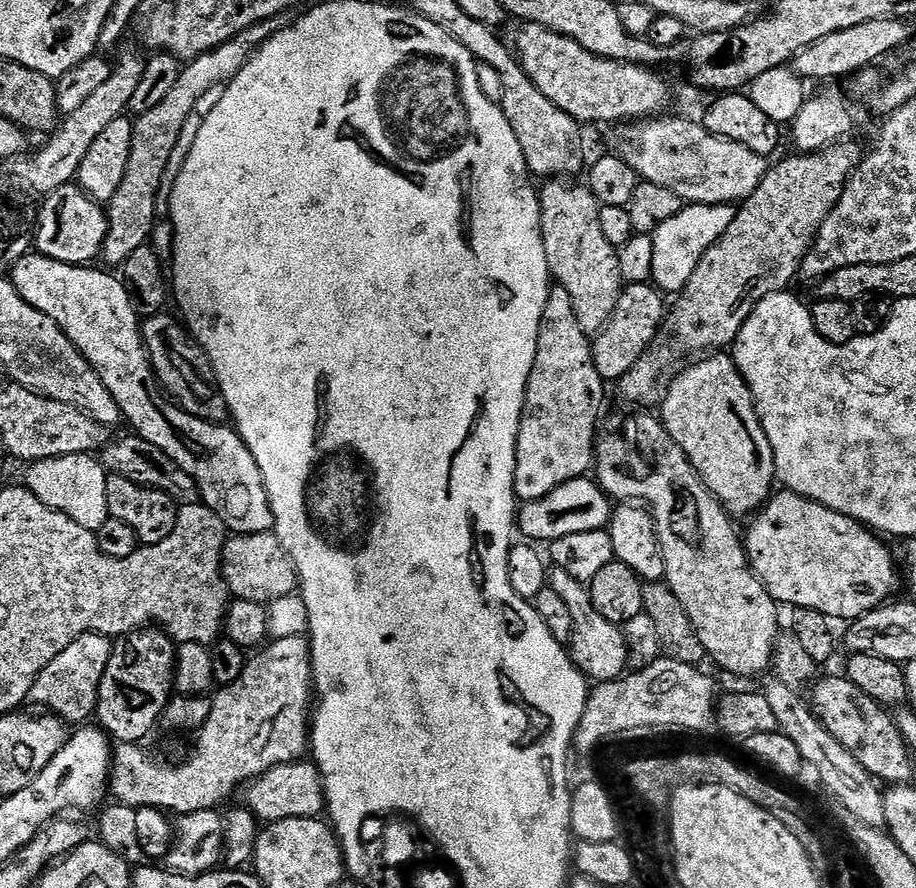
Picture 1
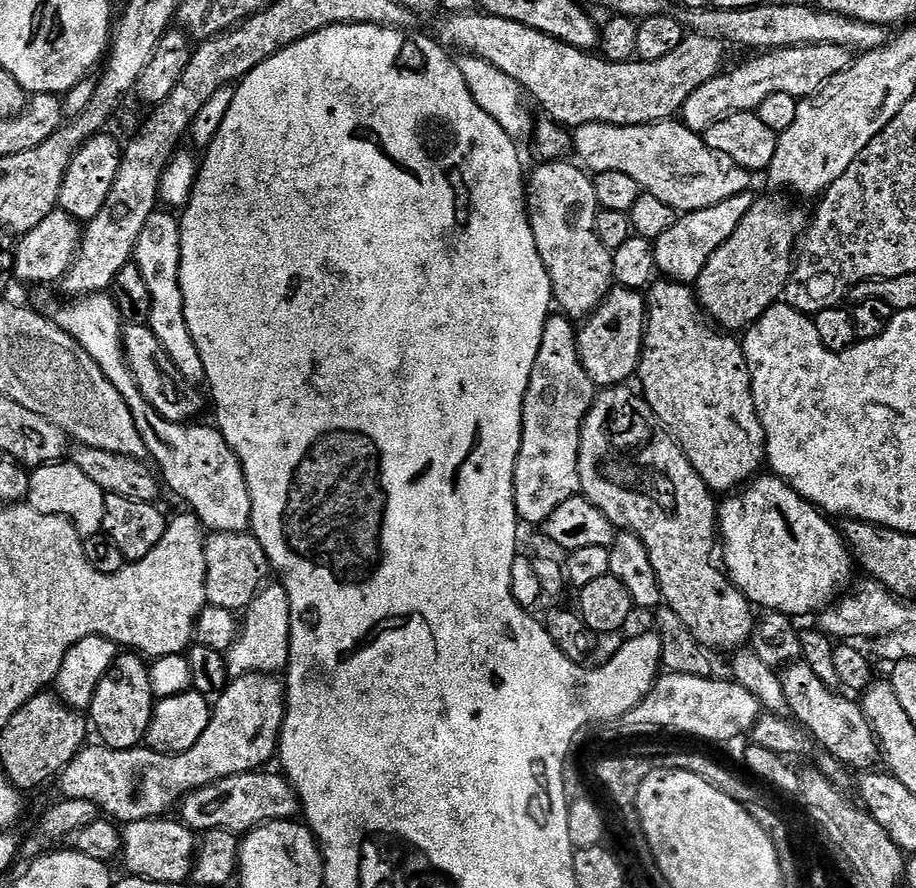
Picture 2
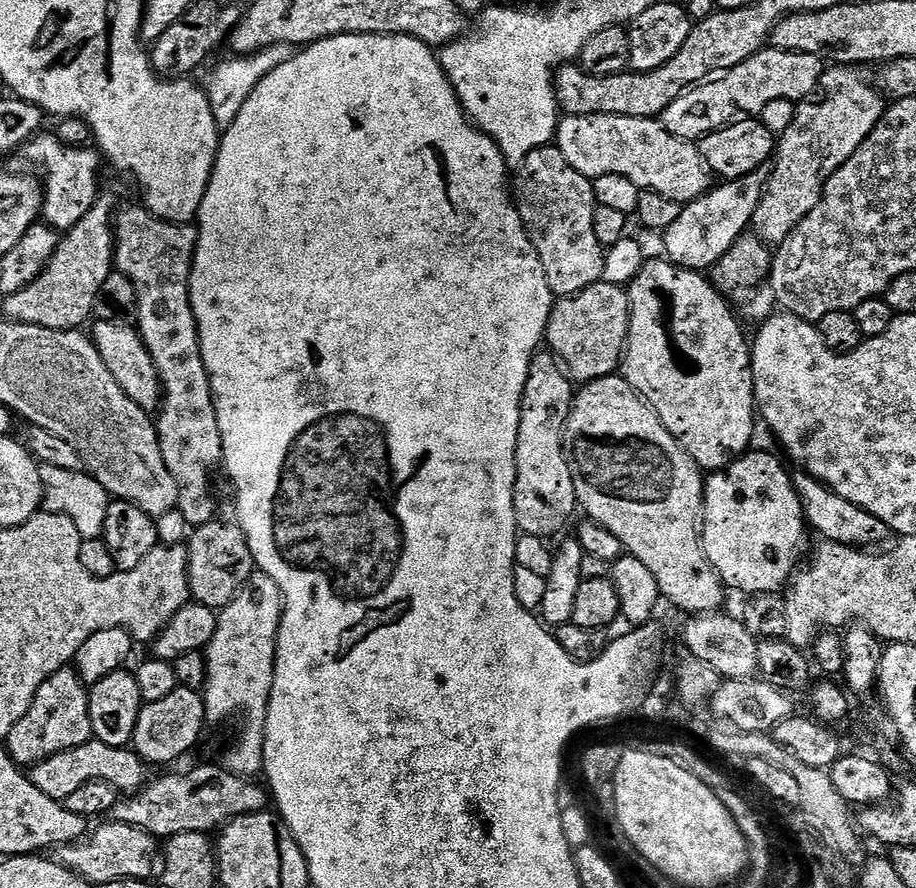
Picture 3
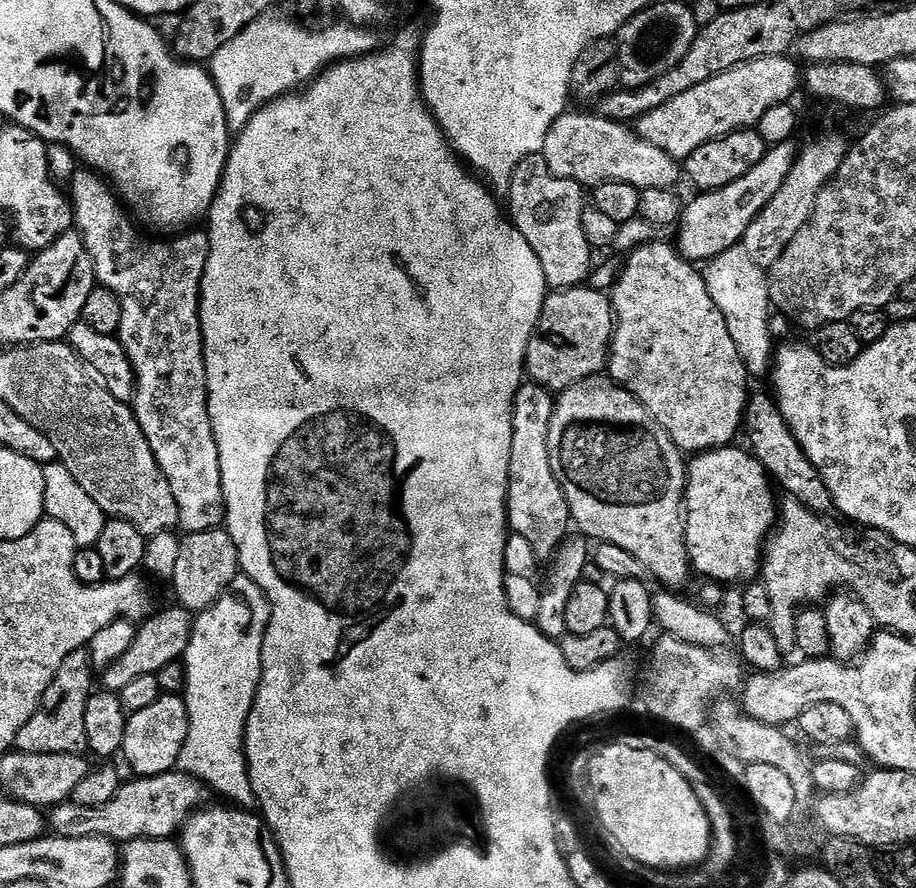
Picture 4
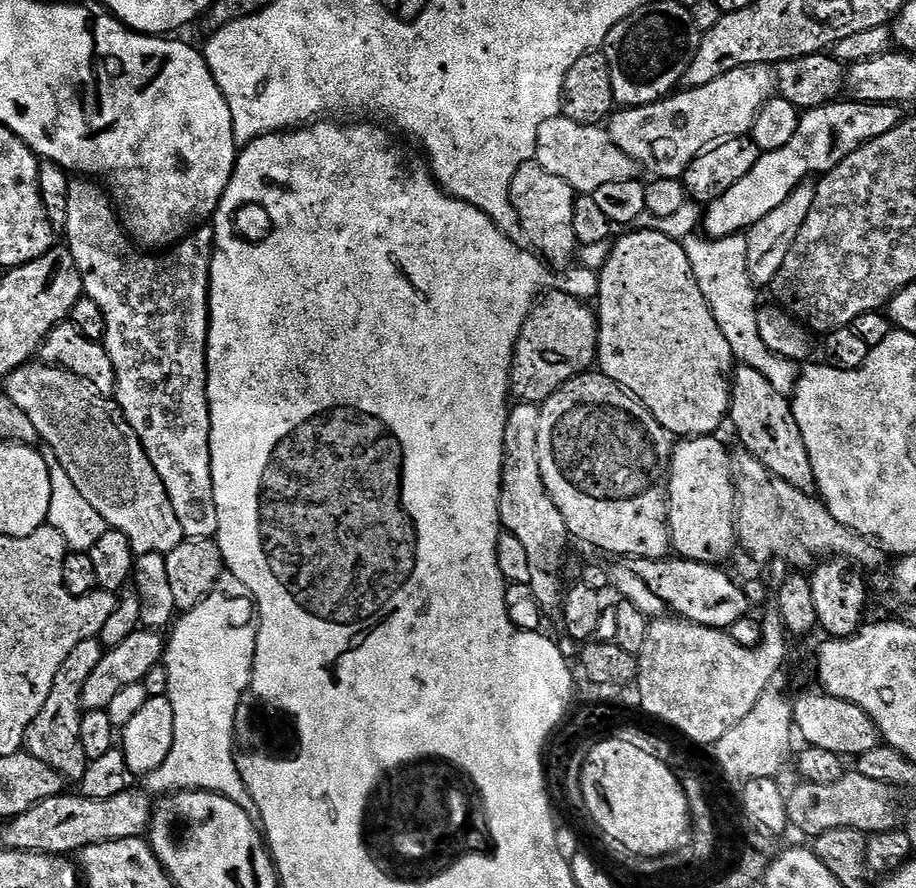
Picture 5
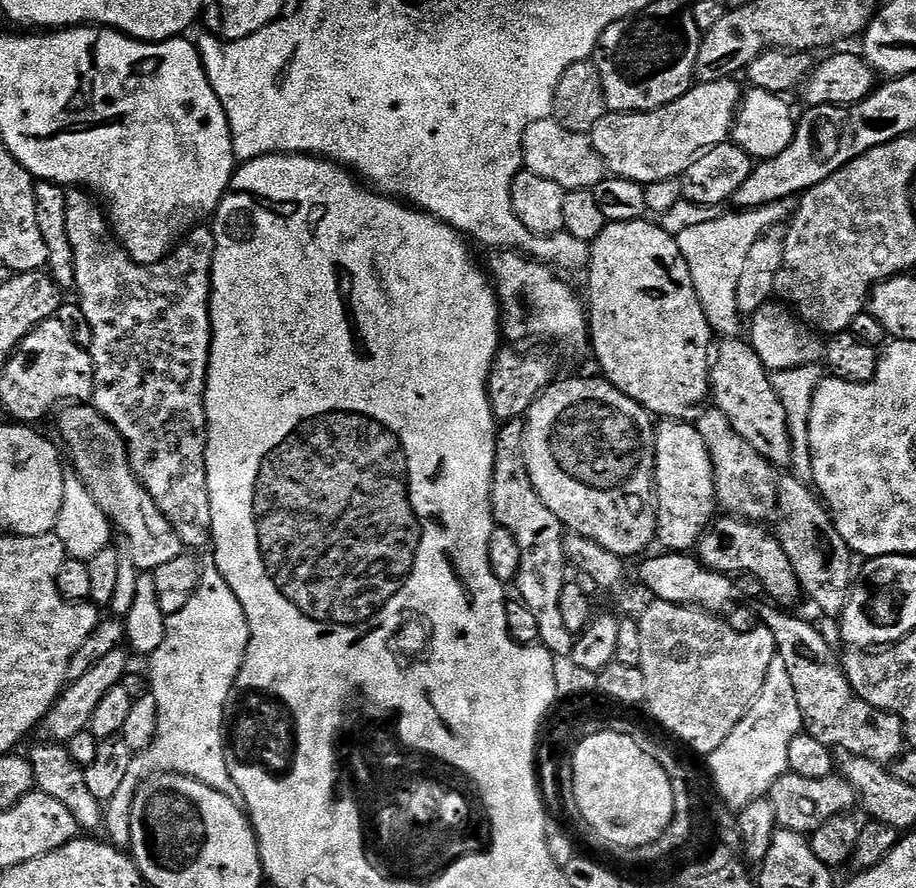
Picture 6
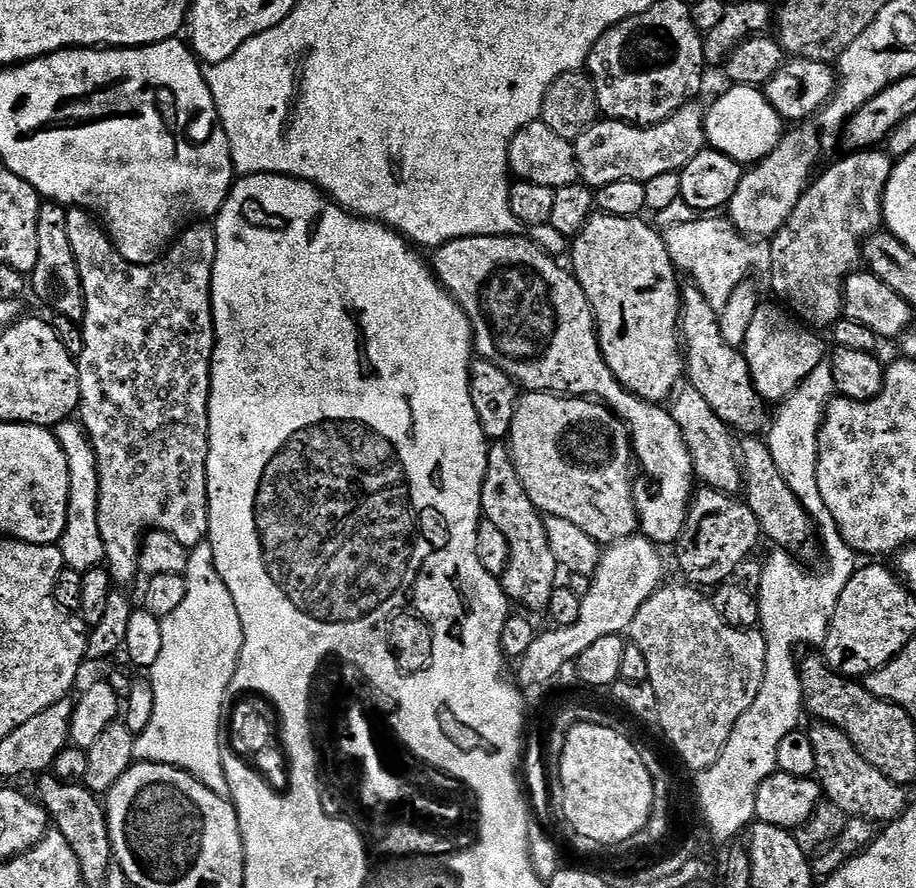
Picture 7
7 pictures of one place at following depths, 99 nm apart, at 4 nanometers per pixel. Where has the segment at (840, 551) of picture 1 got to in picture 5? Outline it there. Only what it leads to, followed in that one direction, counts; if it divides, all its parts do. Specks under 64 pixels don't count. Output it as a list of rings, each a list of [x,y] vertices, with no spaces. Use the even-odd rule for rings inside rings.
[[[715,435],[684,438],[672,449],[668,473],[668,538],[673,553],[686,560],[719,565],[732,551],[737,551],[736,482],[734,460]]]

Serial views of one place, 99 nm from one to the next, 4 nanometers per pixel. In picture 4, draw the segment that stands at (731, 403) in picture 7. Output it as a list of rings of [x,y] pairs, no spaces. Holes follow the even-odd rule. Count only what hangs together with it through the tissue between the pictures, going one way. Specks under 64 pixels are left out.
[[[753,395],[749,399],[746,409],[746,432],[747,428],[748,440],[752,443],[750,445],[752,455],[768,471],[769,477],[779,487],[781,484],[788,491],[787,495],[791,499],[804,504],[811,512],[828,514],[833,511],[832,495],[826,482],[821,478],[819,470],[812,465],[803,446],[796,441],[796,435],[790,430],[786,418],[782,418],[780,408],[771,395]]]

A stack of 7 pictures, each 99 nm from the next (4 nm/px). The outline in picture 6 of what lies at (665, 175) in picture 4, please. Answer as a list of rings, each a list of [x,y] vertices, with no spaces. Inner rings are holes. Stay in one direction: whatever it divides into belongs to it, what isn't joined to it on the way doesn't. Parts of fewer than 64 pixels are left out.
[[[555,119],[534,122],[524,135],[524,168],[538,174],[538,178],[550,178],[565,190],[593,189],[598,181],[605,179],[606,169],[602,158],[594,150],[591,139],[585,133],[566,130]]]

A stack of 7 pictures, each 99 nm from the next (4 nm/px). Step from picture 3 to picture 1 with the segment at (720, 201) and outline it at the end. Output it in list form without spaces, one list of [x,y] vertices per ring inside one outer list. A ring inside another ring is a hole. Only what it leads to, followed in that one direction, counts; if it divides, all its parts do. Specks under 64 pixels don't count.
[[[688,204],[674,218],[662,222],[658,230],[652,232],[653,260],[651,265],[651,283],[661,293],[679,294],[690,282],[694,270],[698,270],[698,262],[730,230],[730,222],[734,222],[736,208],[730,204]]]

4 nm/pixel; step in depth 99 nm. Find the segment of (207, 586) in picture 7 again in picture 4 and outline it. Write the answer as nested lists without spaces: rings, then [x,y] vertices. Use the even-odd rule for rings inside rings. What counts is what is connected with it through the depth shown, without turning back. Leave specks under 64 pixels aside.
[[[232,595],[221,596],[205,612],[195,617],[192,637],[182,657],[185,670],[182,697],[188,707],[189,734],[182,746],[178,768],[179,771],[188,772],[204,781],[214,792],[221,792],[233,805],[252,810],[257,807],[258,801],[252,789],[252,779],[248,776],[248,758],[244,754],[244,727],[248,725],[248,715],[256,700],[256,692],[260,689],[262,646],[268,629],[270,609],[267,603],[260,602],[255,612],[246,601]]]

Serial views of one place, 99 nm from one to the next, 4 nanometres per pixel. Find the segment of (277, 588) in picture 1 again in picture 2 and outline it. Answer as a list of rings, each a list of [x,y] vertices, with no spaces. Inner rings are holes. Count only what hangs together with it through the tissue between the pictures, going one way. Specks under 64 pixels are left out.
[[[213,532],[205,539],[204,553],[208,604],[235,613],[249,608],[252,599],[269,579],[267,576],[270,576],[268,559],[255,536],[248,532]]]

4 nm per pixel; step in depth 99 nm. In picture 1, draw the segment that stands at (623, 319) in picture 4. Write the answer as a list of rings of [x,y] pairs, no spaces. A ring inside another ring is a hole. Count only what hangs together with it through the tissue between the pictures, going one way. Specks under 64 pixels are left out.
[[[712,354],[707,358],[697,359],[693,364],[696,365],[686,369],[684,373],[681,371],[668,385],[668,391],[664,393],[658,408],[659,419],[670,438],[674,438],[678,446],[682,446],[686,458],[700,475],[700,481],[723,504],[724,511],[733,518],[751,517],[760,511],[773,491],[772,484],[777,483],[770,438],[766,438],[766,430],[762,430],[762,422],[756,413],[756,403],[752,400],[748,383],[742,378],[732,359],[724,354]]]

